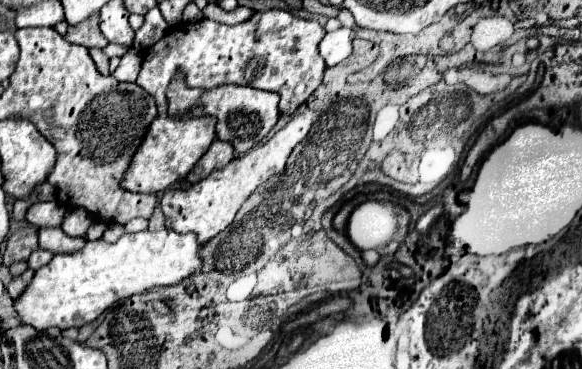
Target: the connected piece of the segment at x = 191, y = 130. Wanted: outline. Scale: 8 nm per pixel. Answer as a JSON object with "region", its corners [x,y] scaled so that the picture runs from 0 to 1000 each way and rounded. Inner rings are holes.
{"region":[[[270,314],[256,347],[246,390],[239,390],[232,423],[225,428],[225,455],[211,472],[211,509],[225,520],[277,520],[290,509],[297,493],[314,488],[338,434],[356,412],[359,390],[369,379],[369,320],[342,314],[342,320],[297,320],[297,314]]]}

